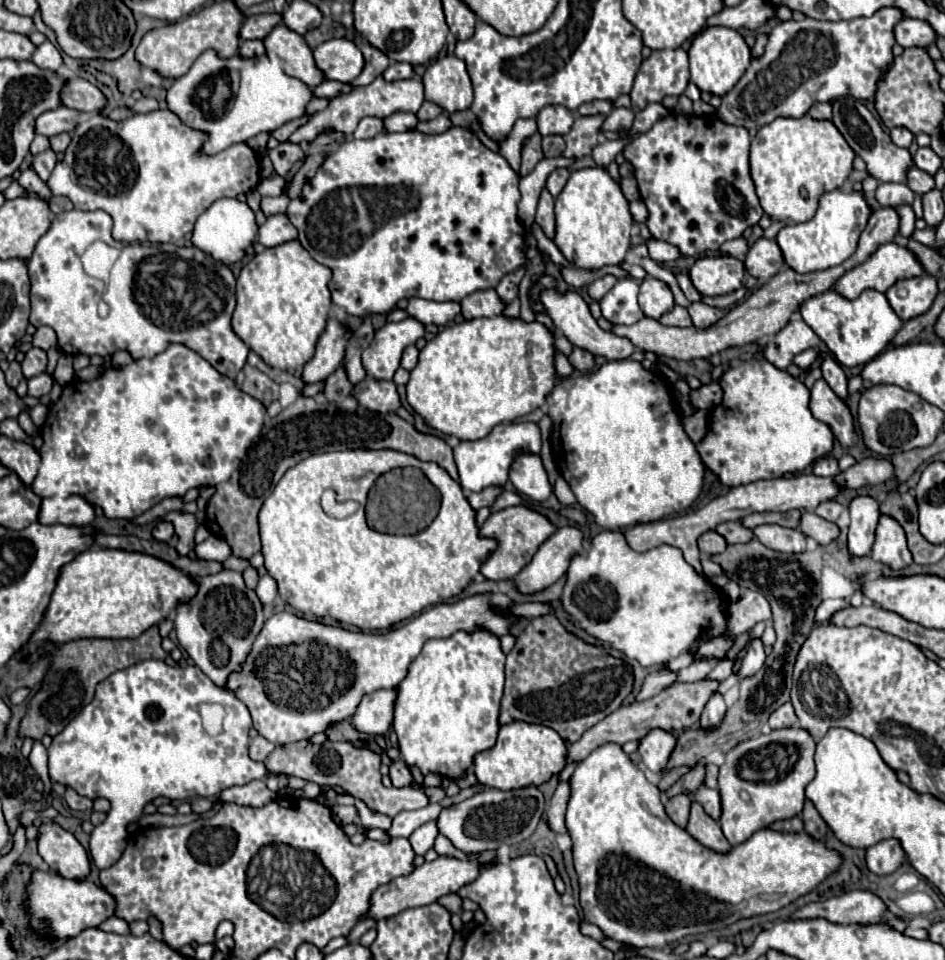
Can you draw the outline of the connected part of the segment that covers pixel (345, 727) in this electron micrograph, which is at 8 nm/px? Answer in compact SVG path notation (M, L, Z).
M339 721L339 723L333 723L327 731L325 731L327 739L331 741L365 741L365 739L371 739L369 735L359 735L359 731L355 731L351 727L349 721Z

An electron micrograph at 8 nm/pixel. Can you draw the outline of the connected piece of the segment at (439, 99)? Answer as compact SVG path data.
M439 57L433 61L423 77L425 99L439 105L445 113L465 111L473 103L473 87L461 59Z

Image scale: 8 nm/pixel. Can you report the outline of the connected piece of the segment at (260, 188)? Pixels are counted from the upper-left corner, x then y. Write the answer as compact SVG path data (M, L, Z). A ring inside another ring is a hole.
M277 175L274 178L261 179L256 189L261 194L262 197L265 196L275 197L282 194L284 185L285 179Z

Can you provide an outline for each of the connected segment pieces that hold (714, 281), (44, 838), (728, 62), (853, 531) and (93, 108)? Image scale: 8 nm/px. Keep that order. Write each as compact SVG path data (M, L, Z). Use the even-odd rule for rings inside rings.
M703 257L689 269L689 279L701 295L727 295L741 287L743 263L735 257Z
M41 823L37 827L37 851L43 857L43 861L49 865L49 869L57 871L59 875L67 879L85 879L89 875L89 857L87 851L81 847L81 843L73 837L73 833L65 831L59 823Z
M709 27L705 33L699 33L689 49L689 65L691 65L691 81L707 93L723 97L729 93L735 83L743 77L751 61L751 51L743 37L737 31L727 27Z
M857 497L849 505L851 523L847 533L847 549L851 557L871 555L875 529L879 523L879 503L871 497Z
M81 77L65 79L61 89L61 105L85 113L99 113L103 109L103 93Z

